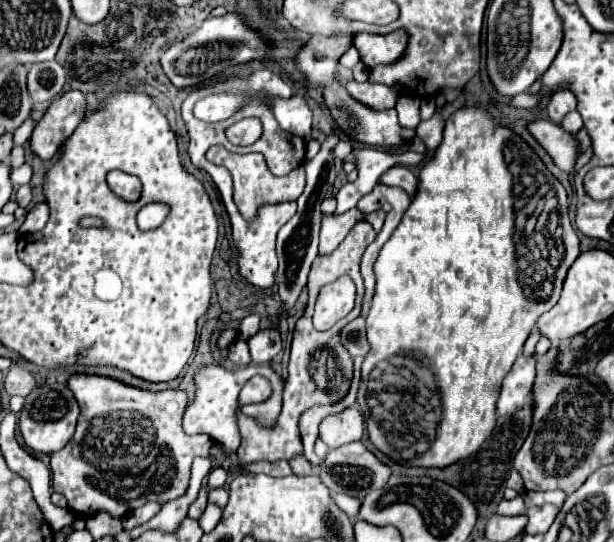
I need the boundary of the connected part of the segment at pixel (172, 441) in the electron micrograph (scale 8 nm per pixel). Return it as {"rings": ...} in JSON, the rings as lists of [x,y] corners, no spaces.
{"rings":[[[71,374],[67,386],[75,394],[75,400],[79,402],[81,416],[75,436],[69,440],[69,444],[63,450],[51,454],[51,484],[55,492],[61,492],[67,498],[71,510],[81,512],[83,516],[107,510],[109,514],[123,518],[137,506],[143,506],[147,500],[169,502],[185,494],[193,458],[209,456],[211,448],[209,436],[205,434],[187,436],[181,428],[181,418],[189,404],[185,390],[175,388],[163,392],[149,392],[133,388],[109,376],[87,376],[87,374]]]}

